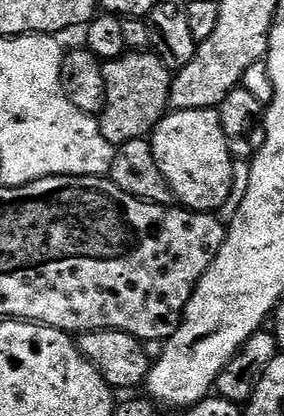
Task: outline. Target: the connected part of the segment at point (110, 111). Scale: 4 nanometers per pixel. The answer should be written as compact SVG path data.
M129 51L118 59L104 62L104 74L106 107L98 117L102 135L106 135L113 147L139 137L147 138L165 113L169 112L173 70L168 69L155 52Z

